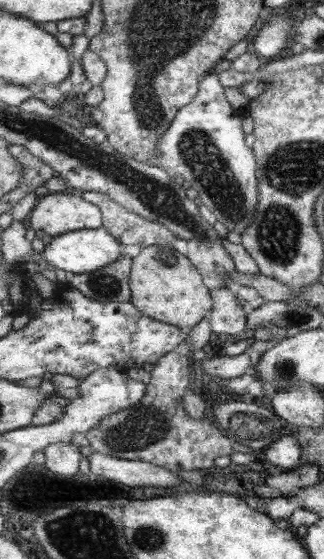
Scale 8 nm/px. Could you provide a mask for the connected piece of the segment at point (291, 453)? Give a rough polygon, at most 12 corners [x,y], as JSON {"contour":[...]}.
{"contour":[[289,434],[263,450],[266,460],[281,470],[302,462],[299,438]]}

